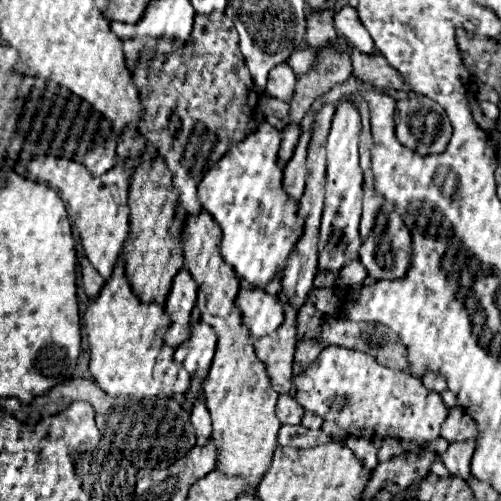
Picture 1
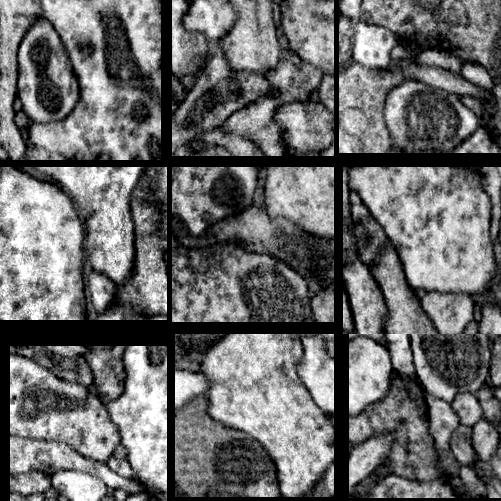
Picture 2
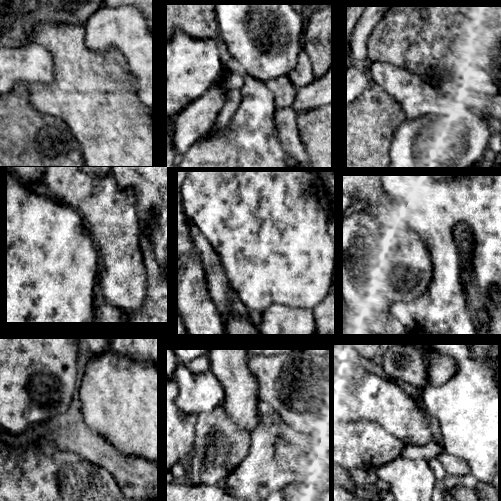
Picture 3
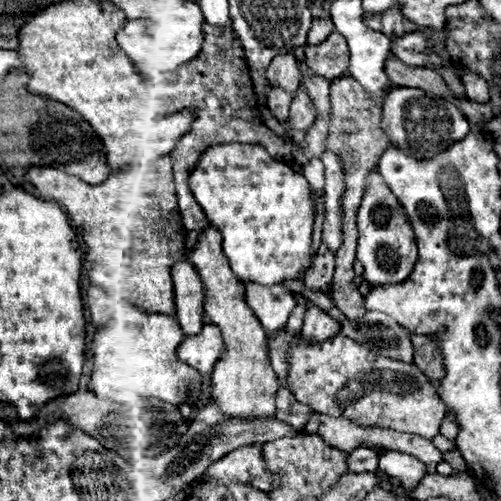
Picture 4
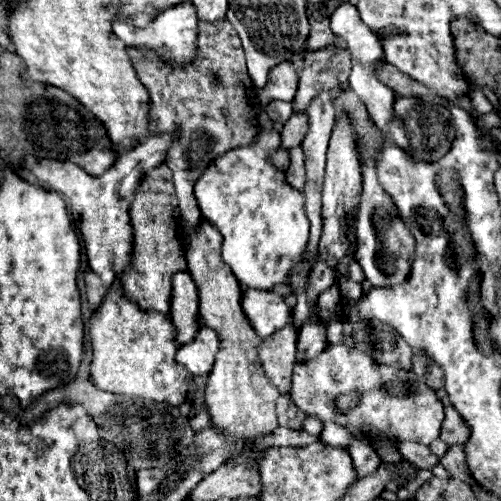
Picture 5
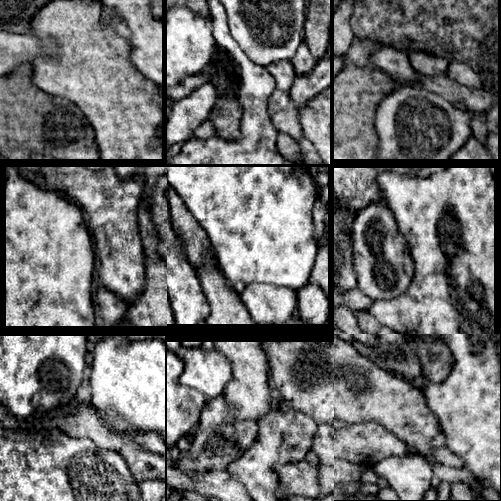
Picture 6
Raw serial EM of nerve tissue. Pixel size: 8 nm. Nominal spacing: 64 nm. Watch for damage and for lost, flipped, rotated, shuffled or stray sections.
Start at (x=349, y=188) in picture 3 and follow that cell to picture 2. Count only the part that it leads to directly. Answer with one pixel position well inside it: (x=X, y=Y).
(x=351, y=117)

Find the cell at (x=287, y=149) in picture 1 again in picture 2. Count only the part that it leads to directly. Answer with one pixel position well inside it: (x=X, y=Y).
(x=485, y=434)

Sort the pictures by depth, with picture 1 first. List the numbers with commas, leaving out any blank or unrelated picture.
1, 5, 4, 2, 6, 3

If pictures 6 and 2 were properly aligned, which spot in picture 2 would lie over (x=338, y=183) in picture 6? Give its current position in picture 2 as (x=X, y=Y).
(x=5, y=8)

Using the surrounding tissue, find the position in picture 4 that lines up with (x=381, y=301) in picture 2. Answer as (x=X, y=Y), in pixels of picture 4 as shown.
(x=206, y=293)

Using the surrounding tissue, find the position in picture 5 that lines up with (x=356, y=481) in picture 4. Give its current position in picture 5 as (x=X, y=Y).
(x=356, y=489)

